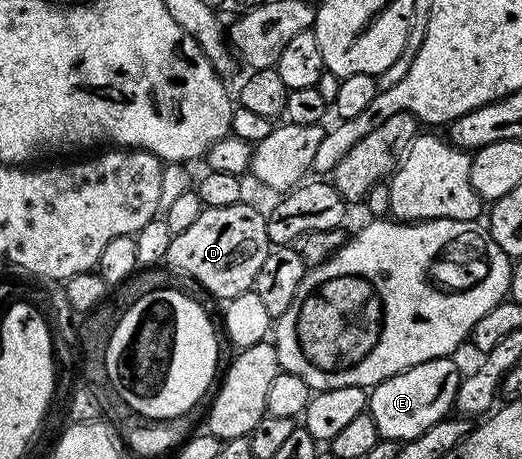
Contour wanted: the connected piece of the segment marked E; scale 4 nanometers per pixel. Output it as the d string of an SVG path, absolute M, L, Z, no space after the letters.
M454 358L430 359L421 365L413 365L377 386L370 388L367 411L377 421L380 439L406 441L421 437L425 429L437 425L437 421L452 414L461 382L461 370Z

